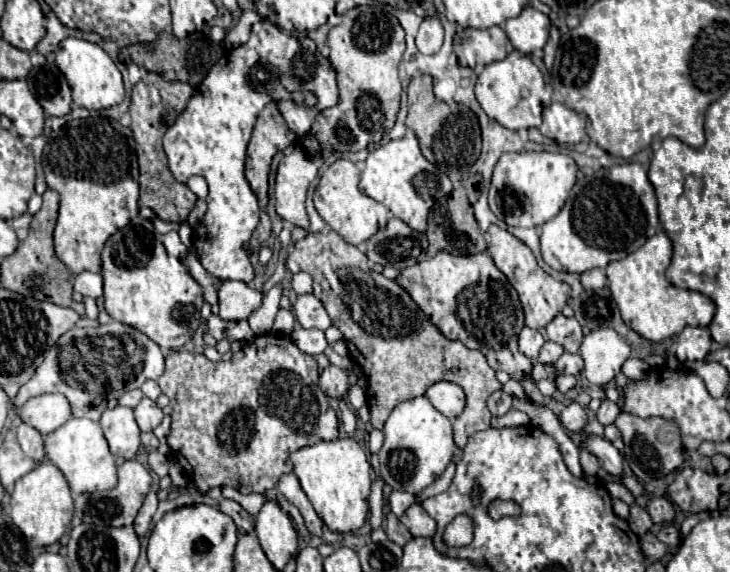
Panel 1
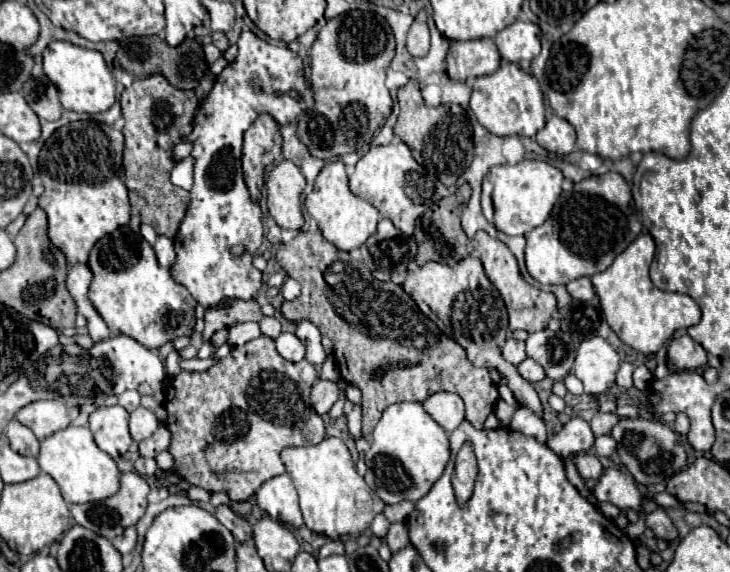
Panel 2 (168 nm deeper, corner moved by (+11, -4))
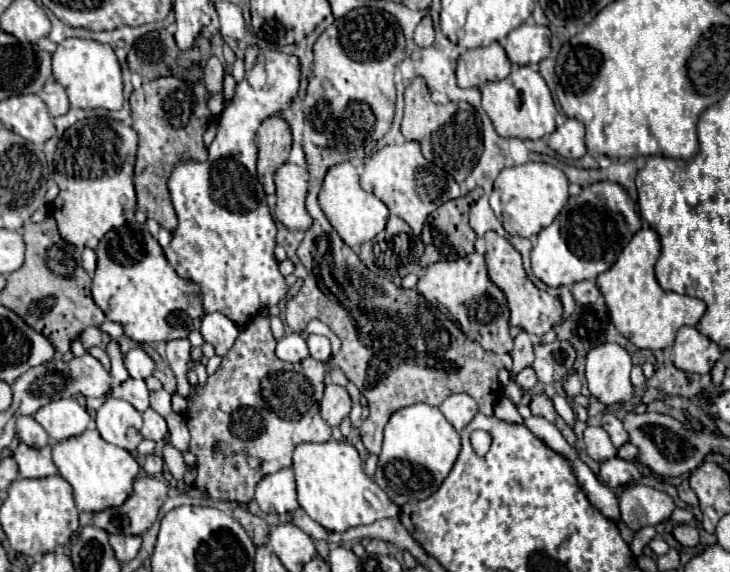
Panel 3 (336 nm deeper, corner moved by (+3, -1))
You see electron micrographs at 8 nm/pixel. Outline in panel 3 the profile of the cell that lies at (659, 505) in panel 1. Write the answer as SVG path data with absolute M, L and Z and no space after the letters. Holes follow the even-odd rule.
M676 525L672 535L684 547L698 547L700 545L700 535L698 535L698 529L694 525Z

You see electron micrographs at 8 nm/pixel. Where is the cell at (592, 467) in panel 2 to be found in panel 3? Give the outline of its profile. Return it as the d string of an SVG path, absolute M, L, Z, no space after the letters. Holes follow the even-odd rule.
M614 457L614 459L608 459L606 463L600 465L600 479L608 487L616 489L616 487L626 487L630 483L640 481L642 473L638 471L638 467L634 463Z

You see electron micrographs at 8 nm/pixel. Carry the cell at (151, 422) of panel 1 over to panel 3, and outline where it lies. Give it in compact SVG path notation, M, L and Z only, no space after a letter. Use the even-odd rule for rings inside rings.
M146 409L142 413L144 417L144 427L142 427L142 437L144 439L152 439L152 441L162 441L168 435L168 427L162 415L158 415L152 409Z

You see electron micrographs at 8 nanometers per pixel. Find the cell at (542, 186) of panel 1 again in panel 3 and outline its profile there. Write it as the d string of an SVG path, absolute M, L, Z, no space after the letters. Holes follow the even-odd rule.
M532 161L502 169L490 195L490 207L498 217L498 221L510 235L518 237L538 235L544 227L548 227L556 219L556 215L564 209L566 201L568 201L568 177L548 163L532 163Z

